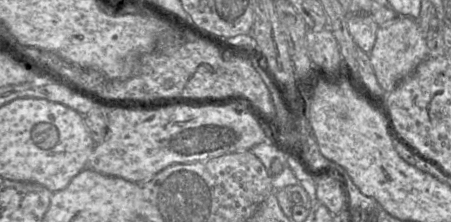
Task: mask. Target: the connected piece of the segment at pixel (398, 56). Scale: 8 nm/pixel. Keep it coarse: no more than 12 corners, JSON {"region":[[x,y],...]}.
{"region":[[415,19],[379,26],[368,55],[389,93],[428,57]]}

